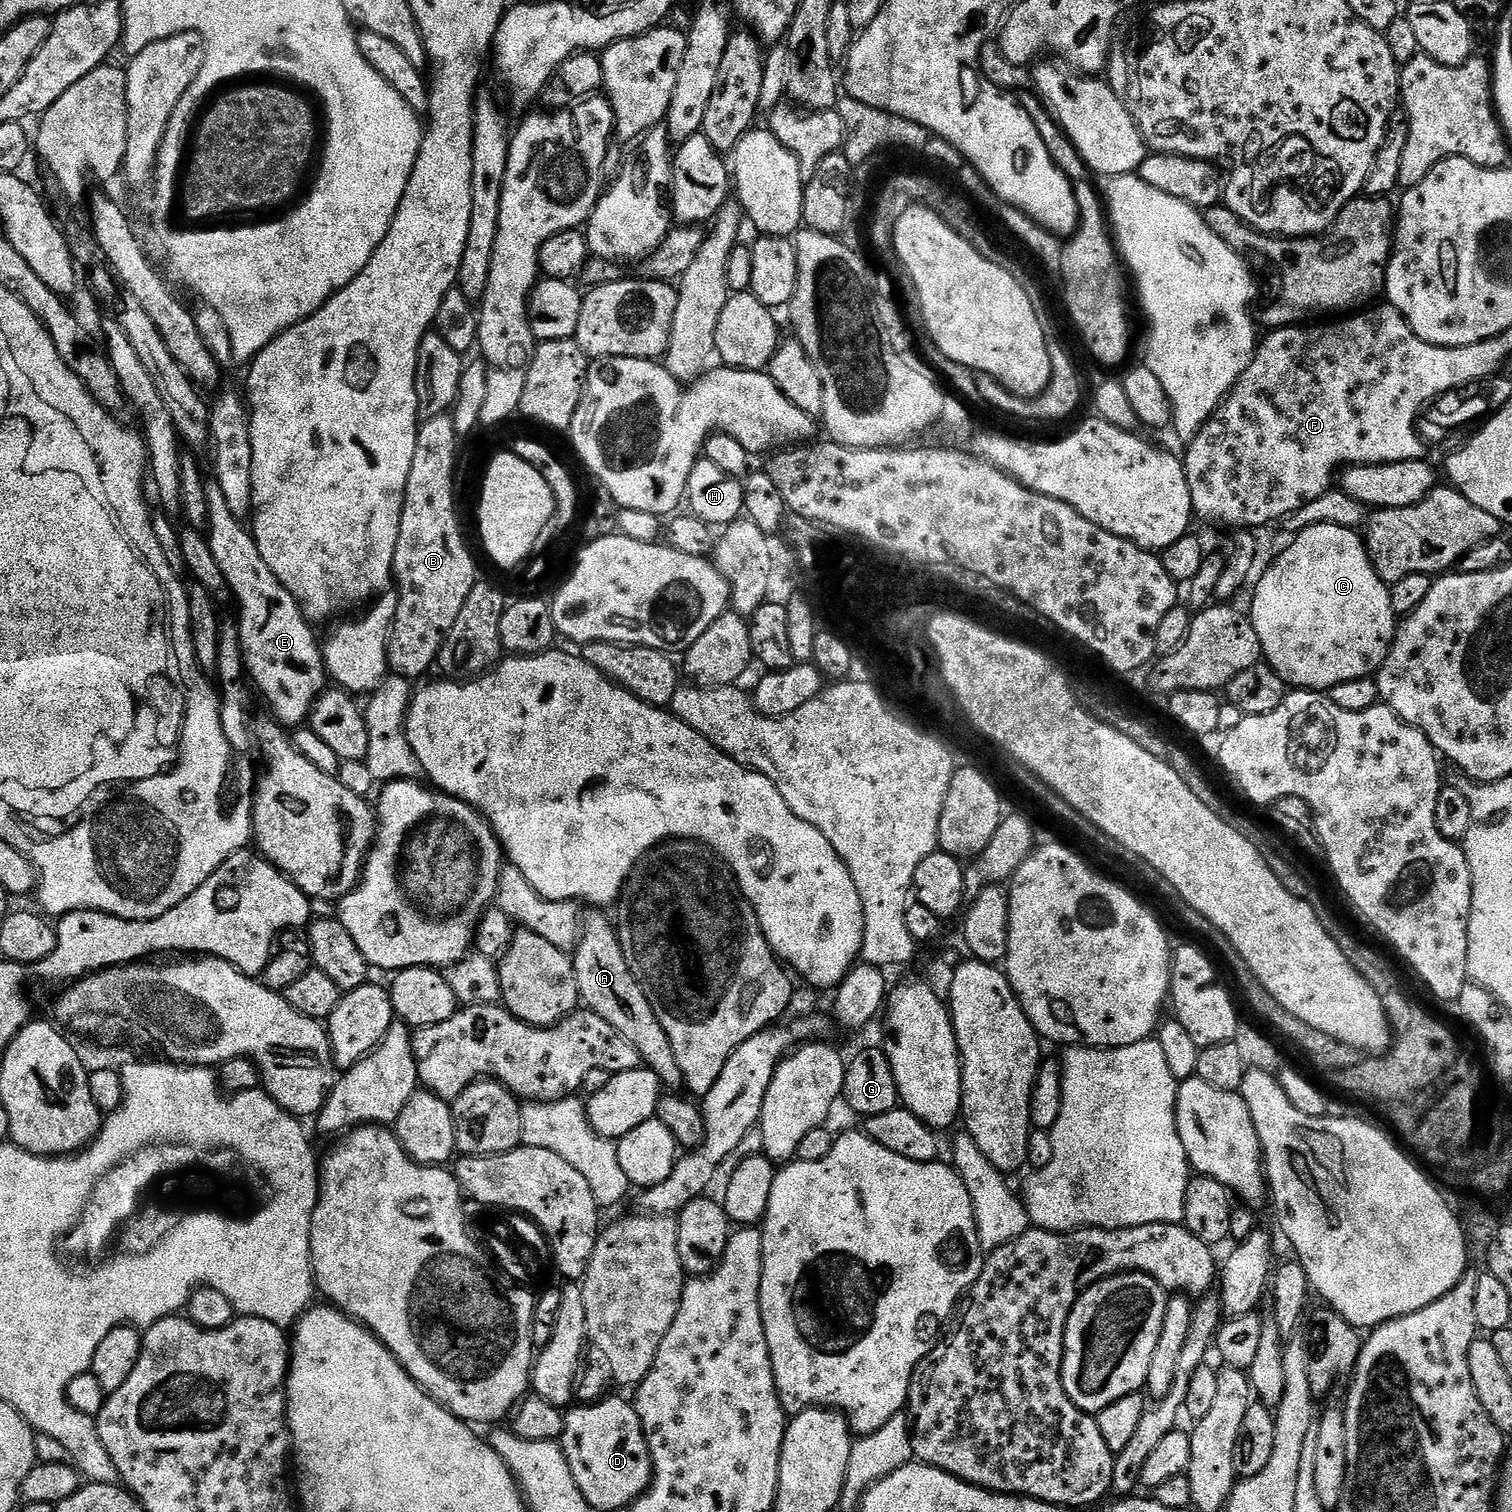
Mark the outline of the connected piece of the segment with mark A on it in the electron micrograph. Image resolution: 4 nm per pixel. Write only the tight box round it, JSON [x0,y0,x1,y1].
[572,908,684,1089]

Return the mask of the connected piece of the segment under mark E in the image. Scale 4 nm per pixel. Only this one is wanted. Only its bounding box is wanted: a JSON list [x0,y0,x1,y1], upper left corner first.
[204,482,326,725]

